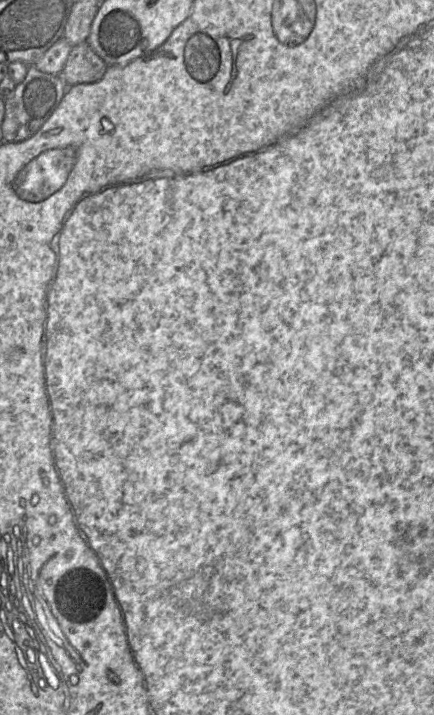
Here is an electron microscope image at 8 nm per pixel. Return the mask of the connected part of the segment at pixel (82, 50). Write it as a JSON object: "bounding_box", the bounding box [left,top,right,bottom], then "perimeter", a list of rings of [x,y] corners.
{"bounding_box":[61,41,107,86],"perimeter":[[[84,41],[71,48],[61,77],[67,86],[93,83],[103,77],[107,68],[106,62]]]}

